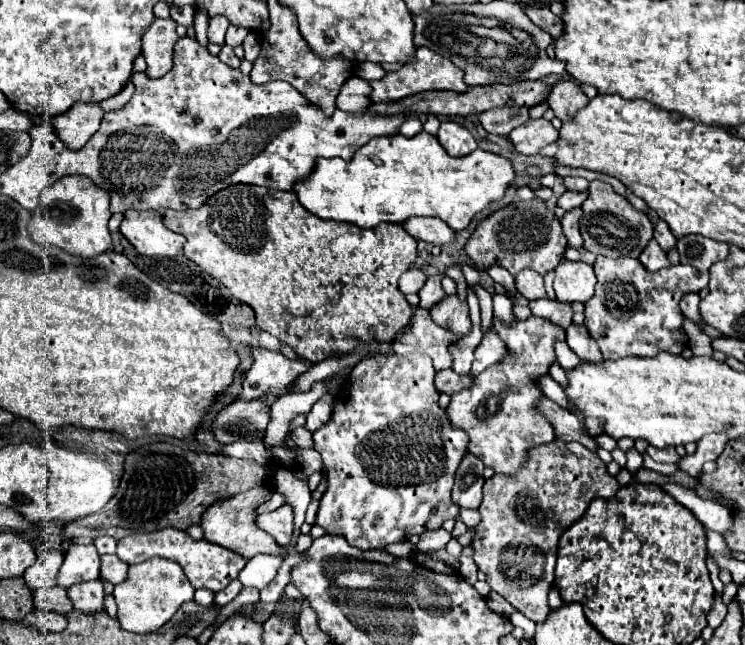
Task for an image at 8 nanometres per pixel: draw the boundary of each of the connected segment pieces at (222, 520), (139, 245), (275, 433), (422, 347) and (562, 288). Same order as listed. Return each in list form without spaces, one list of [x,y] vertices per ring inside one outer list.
[[[262,486],[262,488],[242,492],[238,496],[232,496],[230,500],[226,500],[222,504],[212,504],[206,510],[206,514],[202,516],[202,524],[200,524],[204,530],[204,540],[208,540],[212,544],[220,544],[224,548],[230,548],[232,552],[244,556],[246,560],[254,558],[258,552],[272,554],[272,556],[284,556],[286,550],[280,544],[274,544],[274,538],[256,526],[256,516],[258,516],[256,508],[260,504],[264,504],[266,500],[270,500],[270,496],[272,496],[270,488]]]
[[[126,210],[120,224],[126,240],[146,256],[176,256],[182,250],[184,236],[170,232],[158,210]]]
[[[318,382],[308,392],[292,392],[286,396],[280,396],[276,404],[272,404],[272,422],[266,430],[266,442],[270,446],[278,446],[284,442],[284,436],[288,432],[288,426],[296,414],[308,414],[316,400],[320,400],[326,394],[326,384]]]
[[[414,308],[408,328],[402,328],[396,334],[398,344],[430,356],[436,370],[452,368],[452,354],[448,352],[448,346],[456,344],[458,340],[460,336],[456,332],[438,326],[424,308]]]
[[[562,260],[554,272],[556,272],[554,292],[556,292],[558,300],[586,302],[594,294],[596,276],[594,276],[592,266],[588,266],[584,262]]]

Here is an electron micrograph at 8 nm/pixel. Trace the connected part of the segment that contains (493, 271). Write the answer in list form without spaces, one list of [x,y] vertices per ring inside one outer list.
[[[492,264],[490,270],[486,270],[486,272],[488,272],[488,276],[490,276],[494,282],[502,282],[506,290],[516,290],[516,286],[514,286],[514,276],[512,276],[508,270],[504,270],[500,264],[498,264],[498,266]]]

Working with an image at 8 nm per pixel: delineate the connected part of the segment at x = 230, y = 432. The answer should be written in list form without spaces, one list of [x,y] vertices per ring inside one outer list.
[[[236,400],[224,408],[214,422],[214,436],[222,444],[264,438],[270,422],[270,406],[264,400]]]

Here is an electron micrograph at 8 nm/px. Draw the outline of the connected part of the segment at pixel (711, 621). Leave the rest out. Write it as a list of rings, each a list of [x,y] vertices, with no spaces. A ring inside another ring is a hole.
[[[714,594],[714,606],[708,612],[708,616],[706,616],[708,626],[710,628],[718,628],[722,624],[722,620],[726,618],[726,612],[728,612],[728,606],[722,602],[722,596],[720,594]]]

